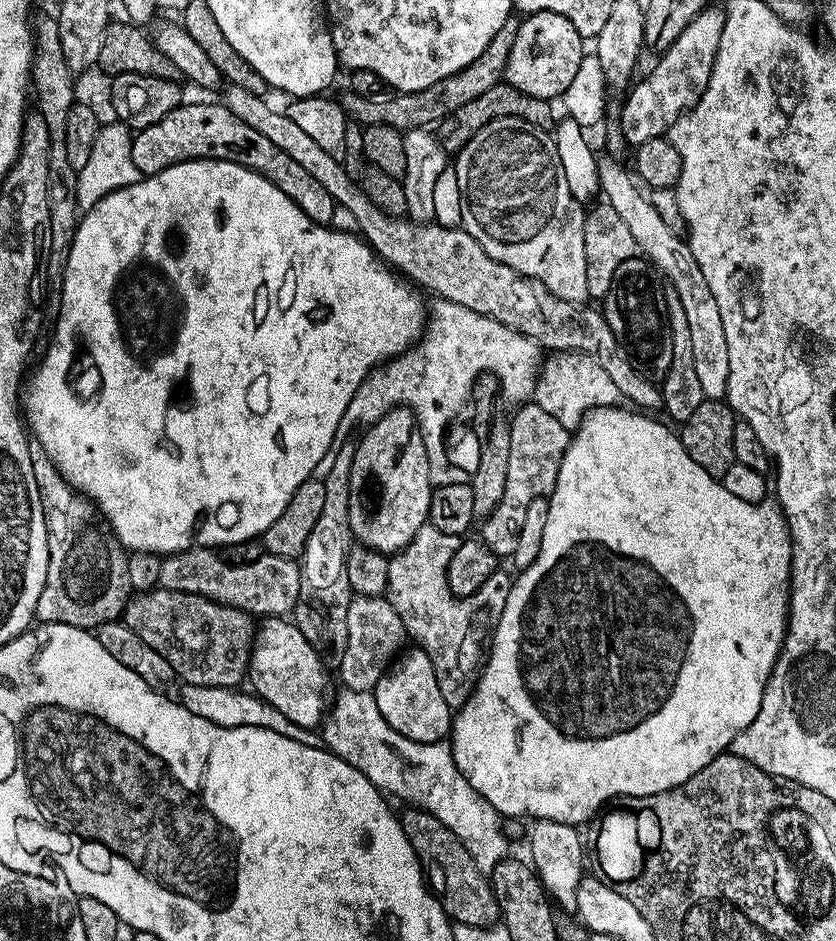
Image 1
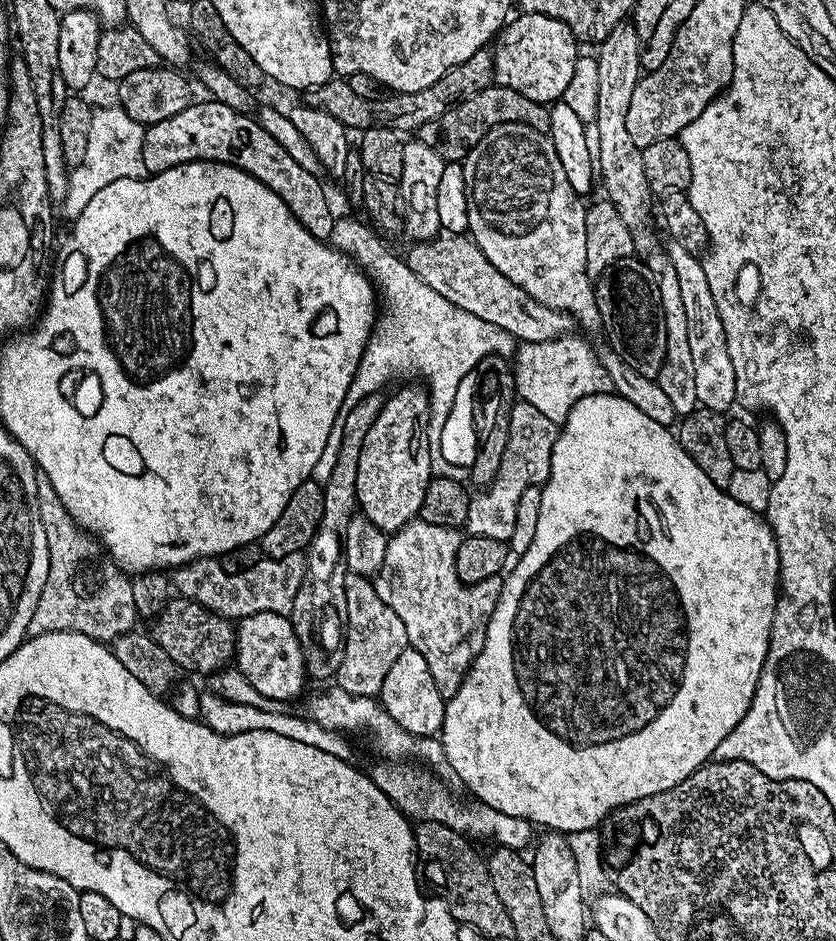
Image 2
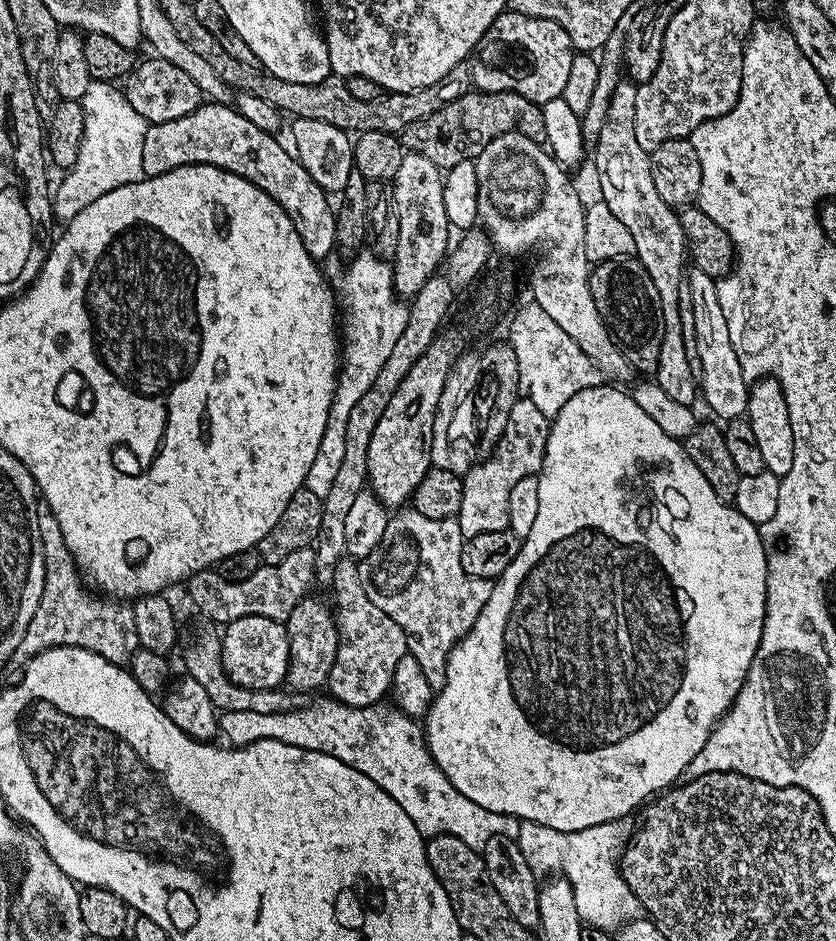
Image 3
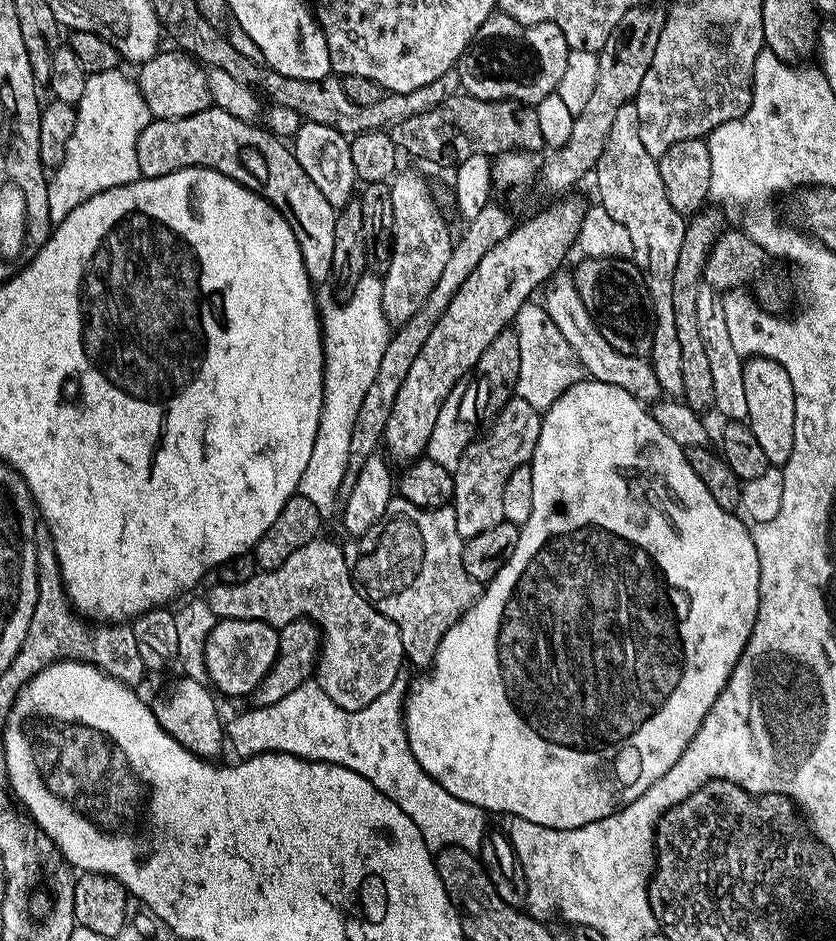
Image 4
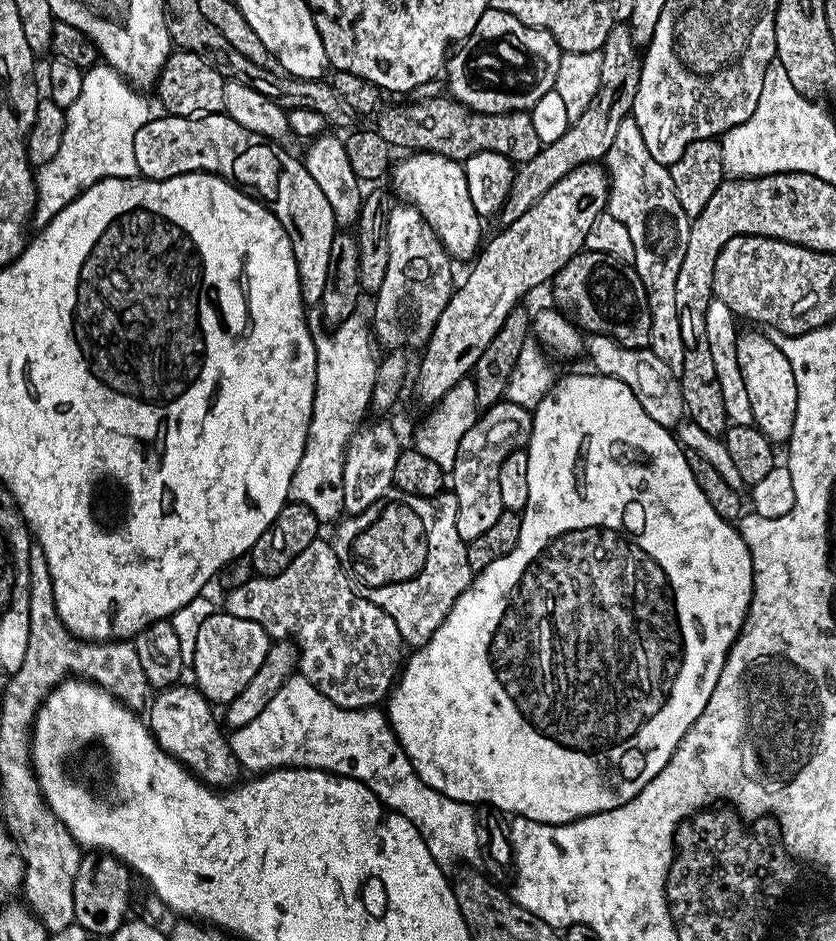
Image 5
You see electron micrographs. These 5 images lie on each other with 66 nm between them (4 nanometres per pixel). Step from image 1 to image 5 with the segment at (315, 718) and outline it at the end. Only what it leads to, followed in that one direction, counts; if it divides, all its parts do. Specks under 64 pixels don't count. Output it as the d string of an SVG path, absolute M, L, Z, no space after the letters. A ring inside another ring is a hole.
M216 610L199 627L198 640L194 645L193 662L190 665L190 676L192 672L193 678L196 679L194 687L212 706L218 706L218 704L226 706L234 698L238 698L238 694L246 690L250 678L258 674L258 666L266 662L269 647L270 637L266 634L266 630L262 630L262 626L258 626L258 622L250 622L246 618L234 618L234 614L230 614L227 610Z

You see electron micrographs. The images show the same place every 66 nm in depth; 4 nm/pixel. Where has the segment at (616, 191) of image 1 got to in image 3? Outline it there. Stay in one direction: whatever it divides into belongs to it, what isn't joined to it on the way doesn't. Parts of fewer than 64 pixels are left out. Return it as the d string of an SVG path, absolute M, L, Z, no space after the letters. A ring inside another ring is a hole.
M693 267L686 276L690 290L690 302L694 314L694 349L698 361L698 392L708 403L708 408L721 421L739 420L748 410L749 381L744 379L742 366L738 366L738 354L734 354L734 342L730 342L730 329L718 303L716 280L702 269Z

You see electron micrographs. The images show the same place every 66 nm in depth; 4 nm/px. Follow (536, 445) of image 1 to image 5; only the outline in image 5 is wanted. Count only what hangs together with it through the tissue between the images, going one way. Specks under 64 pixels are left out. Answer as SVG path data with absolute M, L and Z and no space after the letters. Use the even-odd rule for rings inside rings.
M501 399L496 404L492 404L485 407L483 411L479 413L474 422L474 426L470 426L470 430L466 430L465 436L462 438L462 442L458 442L458 454L454 458L454 466L450 473L450 492L455 496L458 502L458 534L465 542L478 538L478 534L483 534L485 530L490 530L490 526L494 526L494 522L498 522L498 518L506 509L502 506L502 494L498 490L498 472L502 470L502 462L506 462L506 458L510 453L523 449L527 445L530 434L532 433L532 412L529 409L523 408L519 404L512 402L508 399Z

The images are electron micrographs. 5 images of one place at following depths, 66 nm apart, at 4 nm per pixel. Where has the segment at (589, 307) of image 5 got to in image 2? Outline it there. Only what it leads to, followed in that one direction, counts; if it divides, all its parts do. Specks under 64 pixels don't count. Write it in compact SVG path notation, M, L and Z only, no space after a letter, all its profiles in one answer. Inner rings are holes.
M629 258L614 262L600 276L595 277L596 301L600 311L602 332L608 335L607 343L633 370L638 370L642 378L655 380L662 370L666 358L666 318L662 314L662 298L658 294L656 275L639 258Z

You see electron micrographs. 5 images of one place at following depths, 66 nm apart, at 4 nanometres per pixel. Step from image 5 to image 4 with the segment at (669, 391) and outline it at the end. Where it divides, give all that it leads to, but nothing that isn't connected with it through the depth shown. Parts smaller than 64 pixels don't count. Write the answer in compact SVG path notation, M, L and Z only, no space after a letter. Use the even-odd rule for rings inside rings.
M561 270L548 281L543 289L545 292L542 305L553 319L554 325L558 326L563 337L570 344L571 349L574 350L583 371L593 380L613 384L626 390L635 400L655 402L661 399L662 391L658 382L658 374L654 374L651 363L643 356L622 354L618 350L614 350L614 346L610 346L610 342L606 342L606 338L600 333L599 326L594 322L590 310L586 310L586 302L582 302L582 298L578 294L575 279L569 273L567 276L566 273L567 271Z

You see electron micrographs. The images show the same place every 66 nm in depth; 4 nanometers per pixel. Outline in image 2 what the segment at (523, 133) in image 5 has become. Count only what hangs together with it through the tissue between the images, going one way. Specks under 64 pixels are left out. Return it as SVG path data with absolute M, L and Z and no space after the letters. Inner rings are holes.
M493 83L491 88L474 94L468 100L460 101L450 110L446 110L446 114L438 114L438 118L426 122L418 129L418 139L430 146L430 150L434 150L434 154L438 154L446 162L460 162L495 124L506 122L518 122L547 133L550 130L549 105L539 104L534 102L534 98L526 98L526 94L518 94L518 90L510 90L506 86Z

